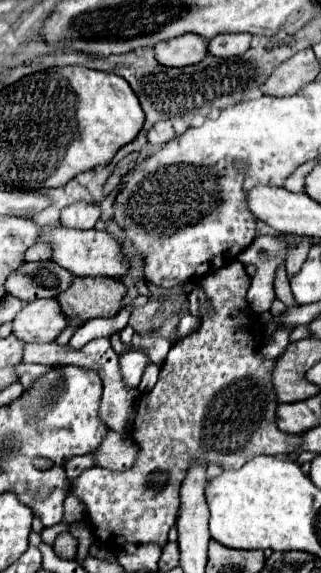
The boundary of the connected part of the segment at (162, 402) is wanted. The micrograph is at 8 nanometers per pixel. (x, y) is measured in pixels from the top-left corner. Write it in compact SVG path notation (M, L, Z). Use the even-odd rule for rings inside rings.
M234 260L228 266L204 274L198 280L198 286L204 290L210 302L210 310L200 318L200 326L194 334L178 340L170 348L162 364L156 388L140 396L138 412L134 418L134 432L132 432L140 448L136 466L122 472L94 466L90 470L84 470L84 474L72 486L72 494L86 504L86 514L96 536L114 548L126 542L130 544L156 542L160 546L168 542L168 530L176 524L176 512L180 508L180 484L194 462L216 464L224 470L230 470L244 466L248 460L260 454L264 456L292 454L302 444L300 436L284 434L276 426L278 398L272 386L272 370L276 360L264 358L260 352L264 332L260 316L252 312L252 308L246 302L250 276L244 272L244 266L238 260Z

